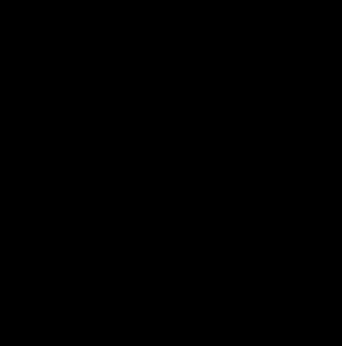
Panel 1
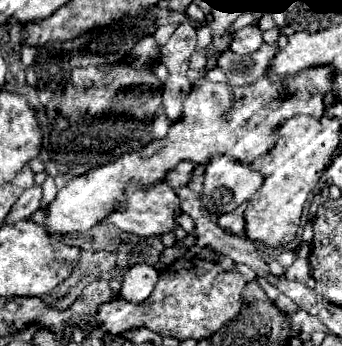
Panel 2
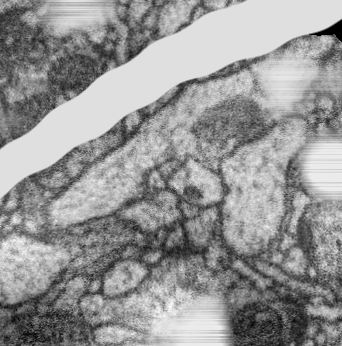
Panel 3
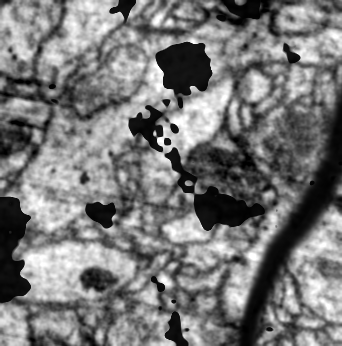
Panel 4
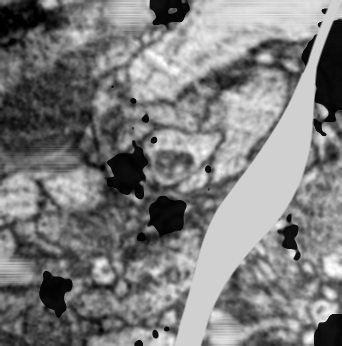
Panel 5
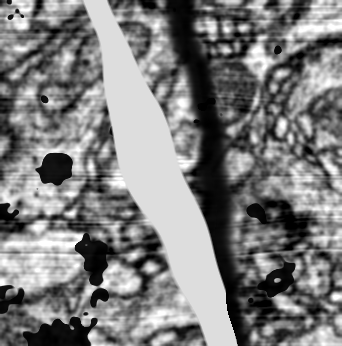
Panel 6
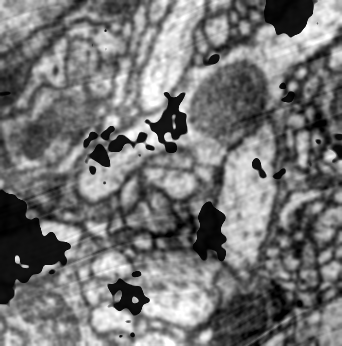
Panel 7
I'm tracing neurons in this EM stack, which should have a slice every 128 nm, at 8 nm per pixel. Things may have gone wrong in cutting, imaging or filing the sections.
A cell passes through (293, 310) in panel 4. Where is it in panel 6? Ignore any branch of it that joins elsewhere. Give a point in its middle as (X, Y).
(315, 281)

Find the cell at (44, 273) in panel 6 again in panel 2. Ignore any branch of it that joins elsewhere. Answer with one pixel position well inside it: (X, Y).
(19, 261)

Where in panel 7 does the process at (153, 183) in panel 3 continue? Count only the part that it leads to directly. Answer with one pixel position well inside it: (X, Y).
(130, 193)

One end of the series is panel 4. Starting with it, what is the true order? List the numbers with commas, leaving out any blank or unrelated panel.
4, 6, 7, 3, 2, 5

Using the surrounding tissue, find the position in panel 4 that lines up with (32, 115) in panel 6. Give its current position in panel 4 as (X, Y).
(64, 123)

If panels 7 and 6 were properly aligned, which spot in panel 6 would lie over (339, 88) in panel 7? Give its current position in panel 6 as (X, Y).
(322, 90)

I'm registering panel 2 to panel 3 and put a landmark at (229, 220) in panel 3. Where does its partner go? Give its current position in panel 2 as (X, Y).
(247, 232)

